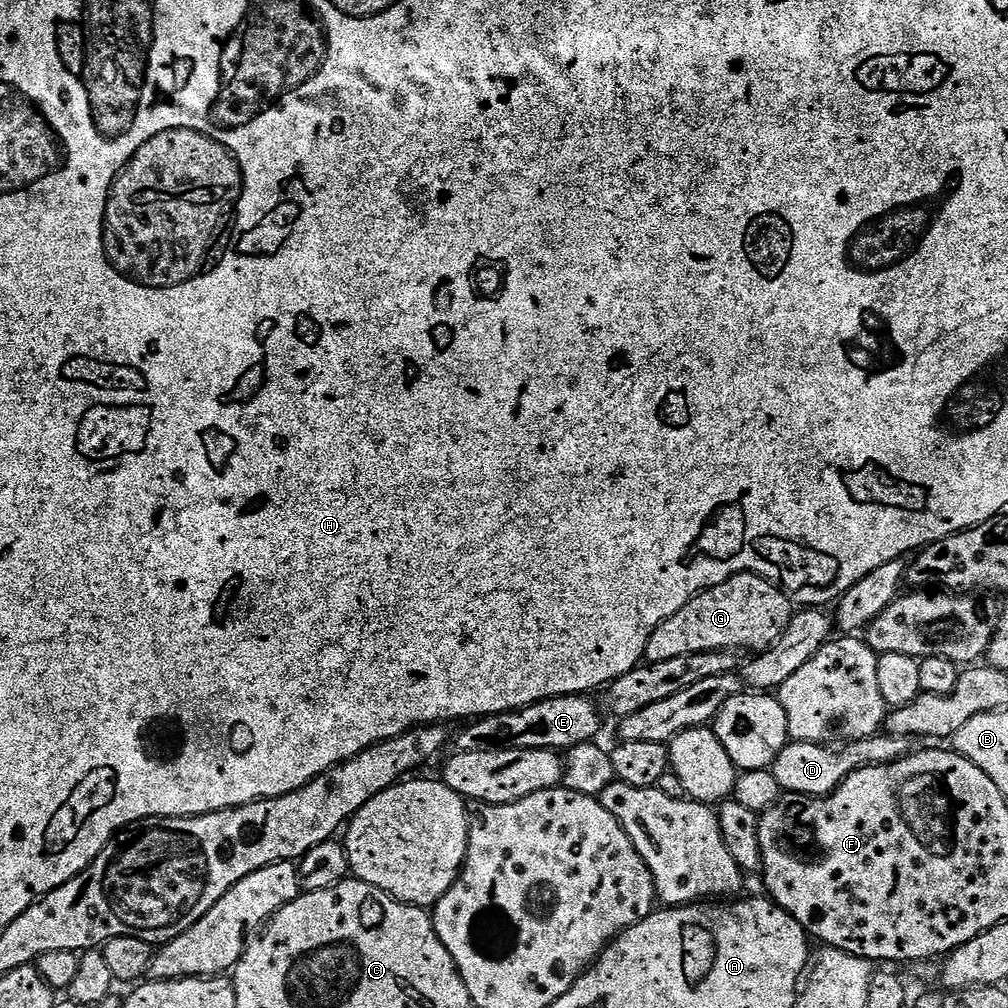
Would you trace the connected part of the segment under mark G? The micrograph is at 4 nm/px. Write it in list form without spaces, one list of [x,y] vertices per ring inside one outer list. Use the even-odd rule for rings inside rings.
[[[739,572],[726,582],[699,592],[678,610],[678,614],[660,623],[654,634],[650,634],[650,642],[646,642],[644,660],[653,664],[679,658],[682,654],[740,650],[740,647],[744,647],[748,654],[764,652],[791,629],[793,615],[793,601],[783,588],[766,576]]]

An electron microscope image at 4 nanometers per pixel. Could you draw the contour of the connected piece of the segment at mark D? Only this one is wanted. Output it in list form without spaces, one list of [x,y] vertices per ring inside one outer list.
[[[877,734],[865,740],[854,740],[843,746],[829,746],[792,740],[774,758],[770,771],[774,778],[778,778],[778,786],[784,792],[797,792],[807,796],[829,796],[836,787],[850,774],[862,770],[866,766],[888,764],[891,760],[898,760],[909,755],[909,737],[891,734]]]

